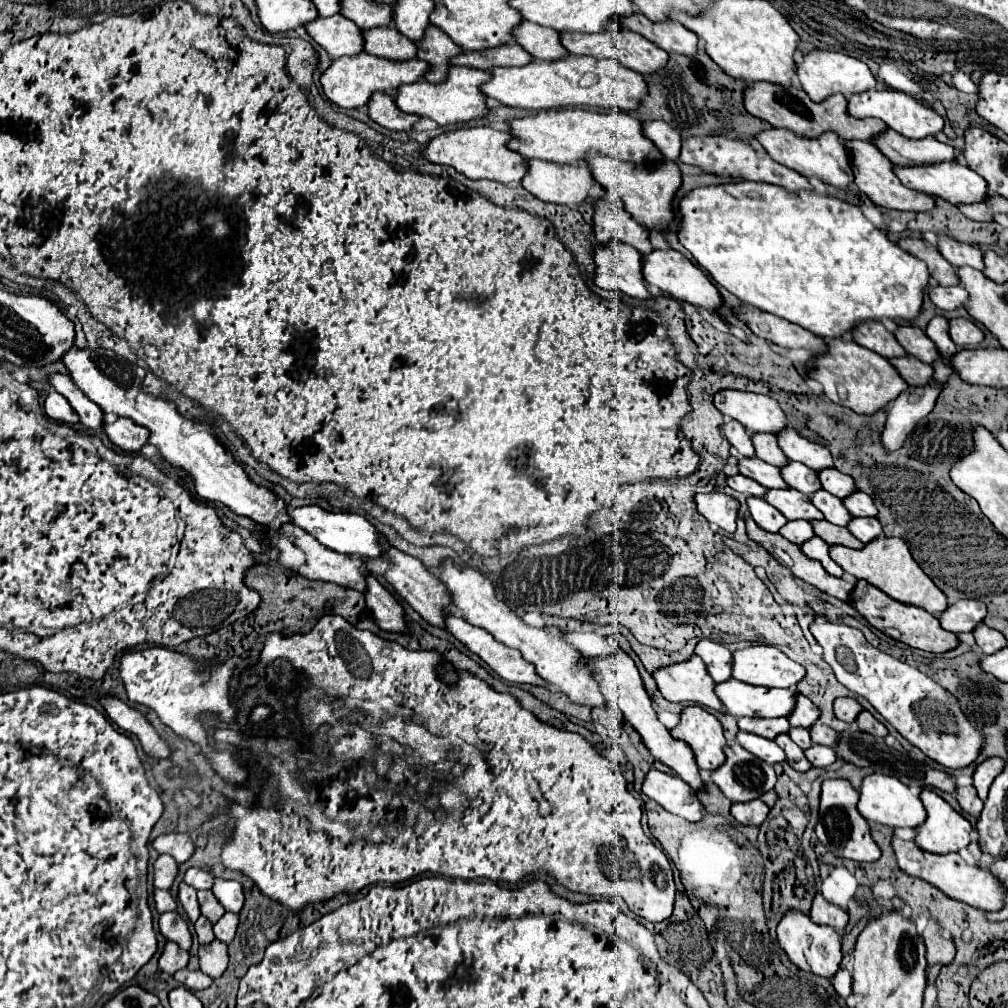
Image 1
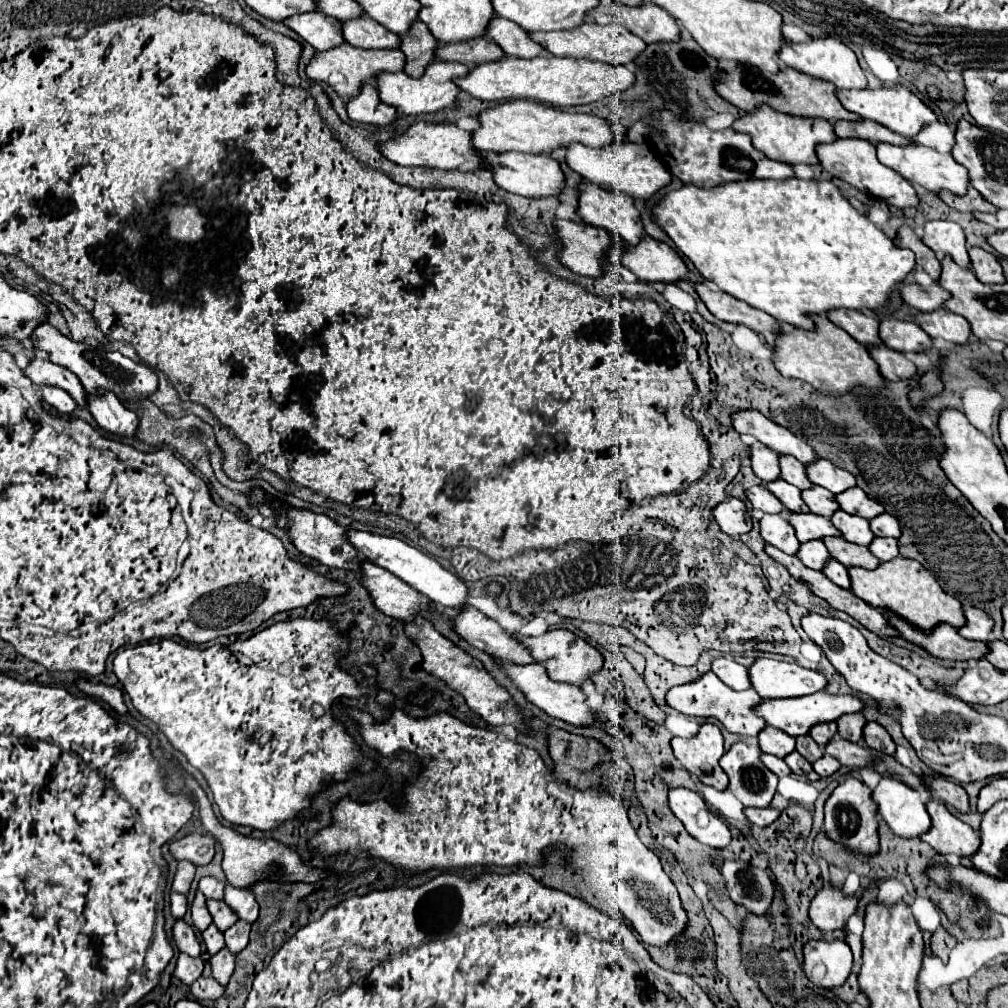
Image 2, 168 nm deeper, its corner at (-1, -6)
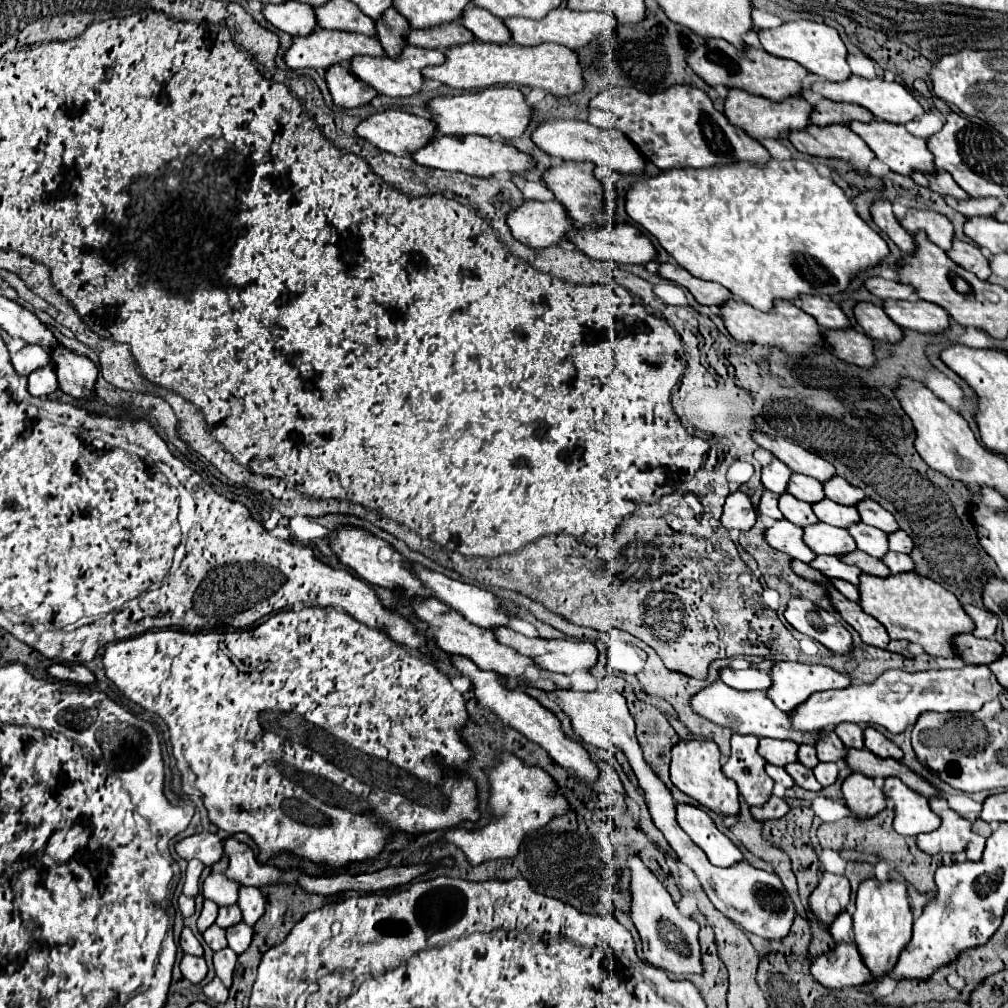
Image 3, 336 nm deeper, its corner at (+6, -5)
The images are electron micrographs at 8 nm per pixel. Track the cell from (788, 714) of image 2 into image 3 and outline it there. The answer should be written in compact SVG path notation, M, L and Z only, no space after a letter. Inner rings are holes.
M967 664L959 670L931 670L931 672L903 672L885 670L871 684L851 684L843 690L827 690L823 694L813 694L795 714L795 730L811 732L827 726L837 726L841 722L853 724L879 724L891 734L901 734L905 728L915 726L923 712L975 712L985 702L995 700L1001 694L999 682L987 666Z

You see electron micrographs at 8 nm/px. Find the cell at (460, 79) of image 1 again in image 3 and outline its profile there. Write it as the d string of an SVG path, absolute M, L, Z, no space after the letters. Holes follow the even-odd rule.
M405 46L401 50L401 54L397 58L389 58L389 56L381 56L381 58L373 58L373 56L353 56L351 58L351 70L369 86L373 86L379 94L385 96L411 96L415 92L421 90L423 84L423 76L421 76L421 68L423 66L435 66L445 62L445 54L441 50L431 50L431 48L415 48L415 46Z

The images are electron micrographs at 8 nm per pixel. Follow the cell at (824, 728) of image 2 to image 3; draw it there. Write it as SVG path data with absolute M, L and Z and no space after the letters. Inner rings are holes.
M835 732L827 734L827 742L819 742L819 746L815 748L821 762L845 762L847 748L843 746L843 742L839 742Z

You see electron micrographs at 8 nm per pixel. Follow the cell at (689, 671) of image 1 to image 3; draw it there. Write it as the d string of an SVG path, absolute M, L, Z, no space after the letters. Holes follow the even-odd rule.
M715 682L709 688L695 694L695 698L691 698L691 706L699 716L703 716L719 726L731 728L733 732L739 732L739 734L753 734L759 738L777 738L777 740L791 740L795 744L815 746L823 738L823 732L825 732L825 730L815 730L815 732L801 734L791 728L791 714L779 710L771 702L767 692L759 692L759 690L757 692L739 692L739 690L731 690L723 682Z

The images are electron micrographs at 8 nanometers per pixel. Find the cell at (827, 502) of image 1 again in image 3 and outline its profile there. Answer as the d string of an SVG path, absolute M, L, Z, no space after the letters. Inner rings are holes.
M859 522L859 526L849 526L847 530L855 538L857 548L867 552L869 556L881 560L889 552L887 534L883 534L883 530L879 530L875 526L867 526L863 522Z

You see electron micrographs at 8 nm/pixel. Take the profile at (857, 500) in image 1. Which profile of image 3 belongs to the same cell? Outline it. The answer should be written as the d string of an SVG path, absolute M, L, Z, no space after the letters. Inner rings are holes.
M903 530L889 534L889 542L891 542L891 550L893 552L903 552L903 554L911 554L913 550L913 540L909 534L905 534Z

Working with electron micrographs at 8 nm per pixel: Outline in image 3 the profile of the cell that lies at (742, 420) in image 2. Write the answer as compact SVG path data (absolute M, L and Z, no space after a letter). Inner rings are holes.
M753 434L753 440L761 448L773 452L773 456L779 458L783 464L787 464L793 472L811 476L819 482L827 482L829 478L833 478L837 474L835 466L831 462L819 458L813 452L807 452L799 444L793 444L785 438L771 438L769 434Z

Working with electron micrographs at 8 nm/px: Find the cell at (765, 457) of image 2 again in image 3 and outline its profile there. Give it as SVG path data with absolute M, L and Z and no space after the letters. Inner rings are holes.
M773 460L769 466L763 468L763 486L775 494L783 494L787 490L787 482L791 478L791 470L779 462L779 460Z

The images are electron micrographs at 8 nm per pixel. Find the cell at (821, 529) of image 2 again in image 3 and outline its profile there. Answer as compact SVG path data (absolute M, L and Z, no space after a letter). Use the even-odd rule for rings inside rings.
M823 522L805 528L803 540L815 554L829 554L829 556L843 556L857 550L853 536L843 528L833 528Z

